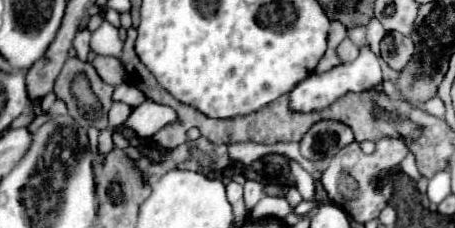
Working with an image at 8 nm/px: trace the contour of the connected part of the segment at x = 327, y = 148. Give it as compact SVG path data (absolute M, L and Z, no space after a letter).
M319 122L317 128L311 128L311 130L303 136L303 140L301 140L301 154L303 154L305 158L309 158L309 160L321 160L321 158L325 158L325 156L337 154L343 146L351 144L353 140L355 140L355 138L353 138L351 128L343 126L341 122Z

